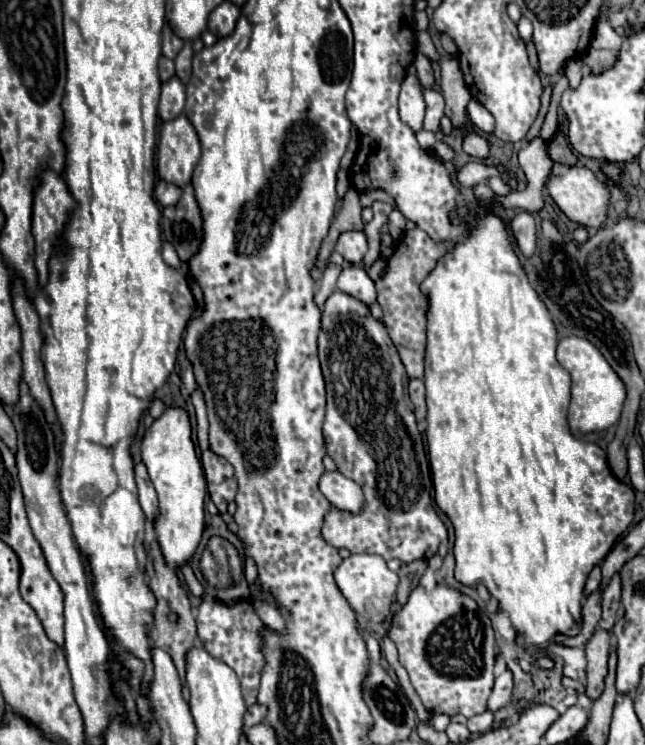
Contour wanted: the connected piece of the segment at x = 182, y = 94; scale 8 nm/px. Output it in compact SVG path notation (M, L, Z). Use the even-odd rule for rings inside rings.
M172 77L168 83L162 85L162 95L158 103L158 115L162 121L176 119L184 111L186 103L186 91L178 77Z

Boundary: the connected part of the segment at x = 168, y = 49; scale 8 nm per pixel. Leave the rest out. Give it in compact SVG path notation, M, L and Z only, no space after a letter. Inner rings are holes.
M164 25L164 31L162 31L162 55L168 57L168 59L174 59L178 55L180 47L184 47L184 41L168 25Z

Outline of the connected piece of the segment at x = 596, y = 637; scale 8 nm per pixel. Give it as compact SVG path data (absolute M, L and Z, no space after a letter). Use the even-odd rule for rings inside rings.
M598 629L586 645L586 659L588 659L586 695L590 699L598 699L604 689L604 679L608 675L608 655L610 655L610 633Z

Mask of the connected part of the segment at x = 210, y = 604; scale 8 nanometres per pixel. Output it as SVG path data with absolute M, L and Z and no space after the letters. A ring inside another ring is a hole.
M206 599L198 607L196 625L198 625L198 639L200 639L202 647L208 653L212 653L214 657L228 663L236 671L240 685L242 685L246 705L254 705L256 695L258 695L258 685L260 685L260 673L264 667L264 655L260 651L262 649L260 629L264 625L262 625L260 617L256 615L252 603L238 601L238 603L228 605L228 603L216 601L216 599Z

